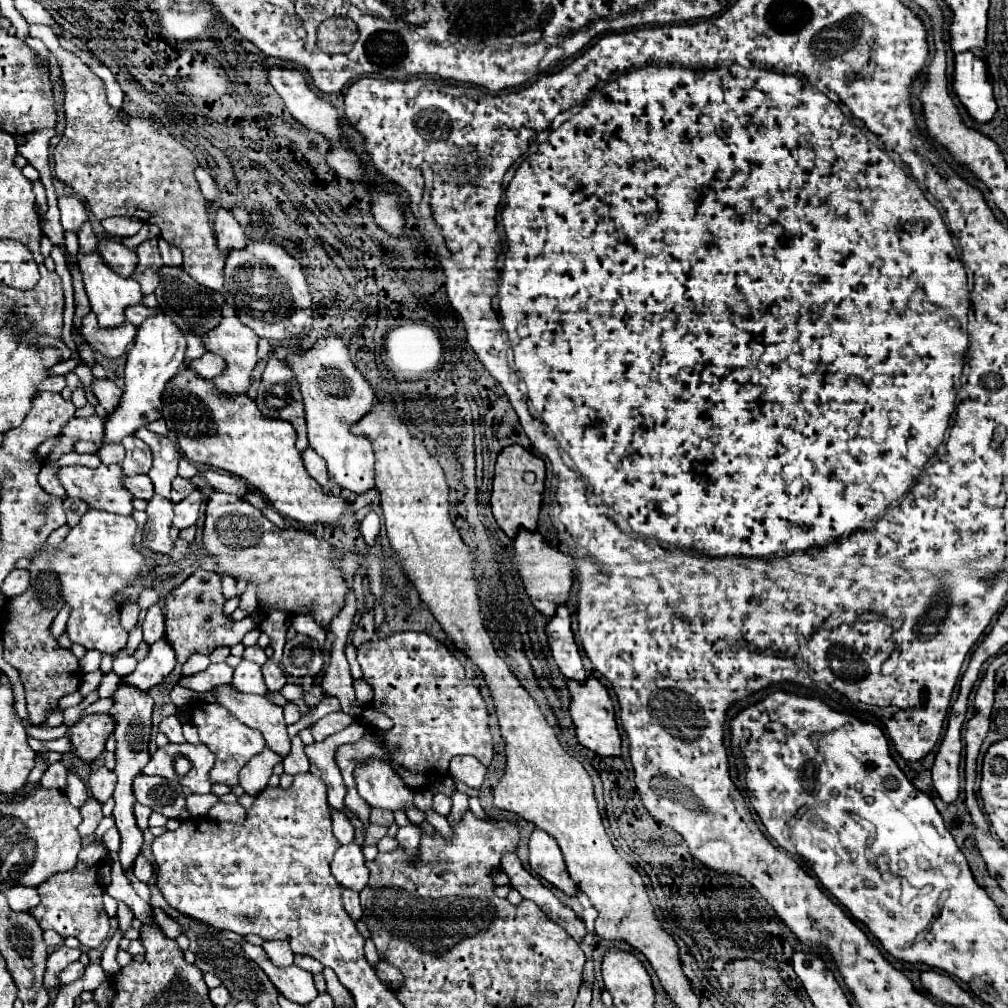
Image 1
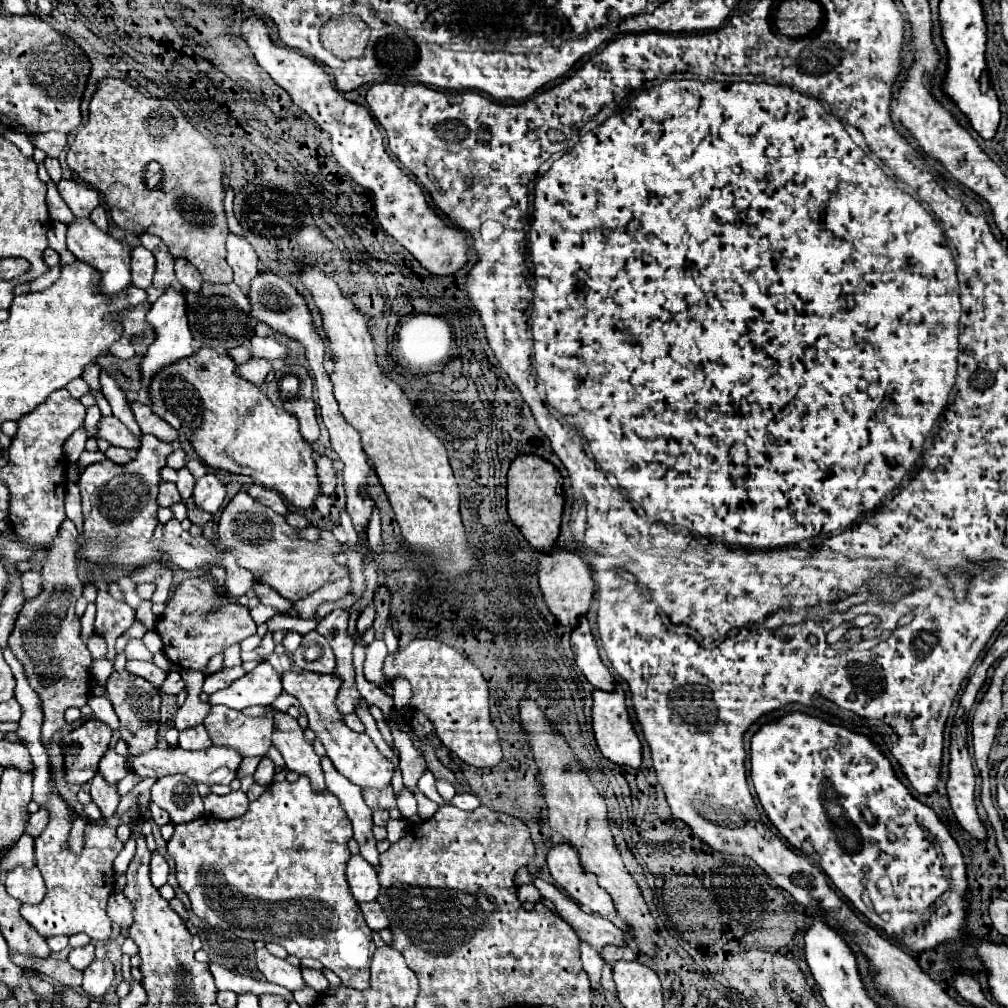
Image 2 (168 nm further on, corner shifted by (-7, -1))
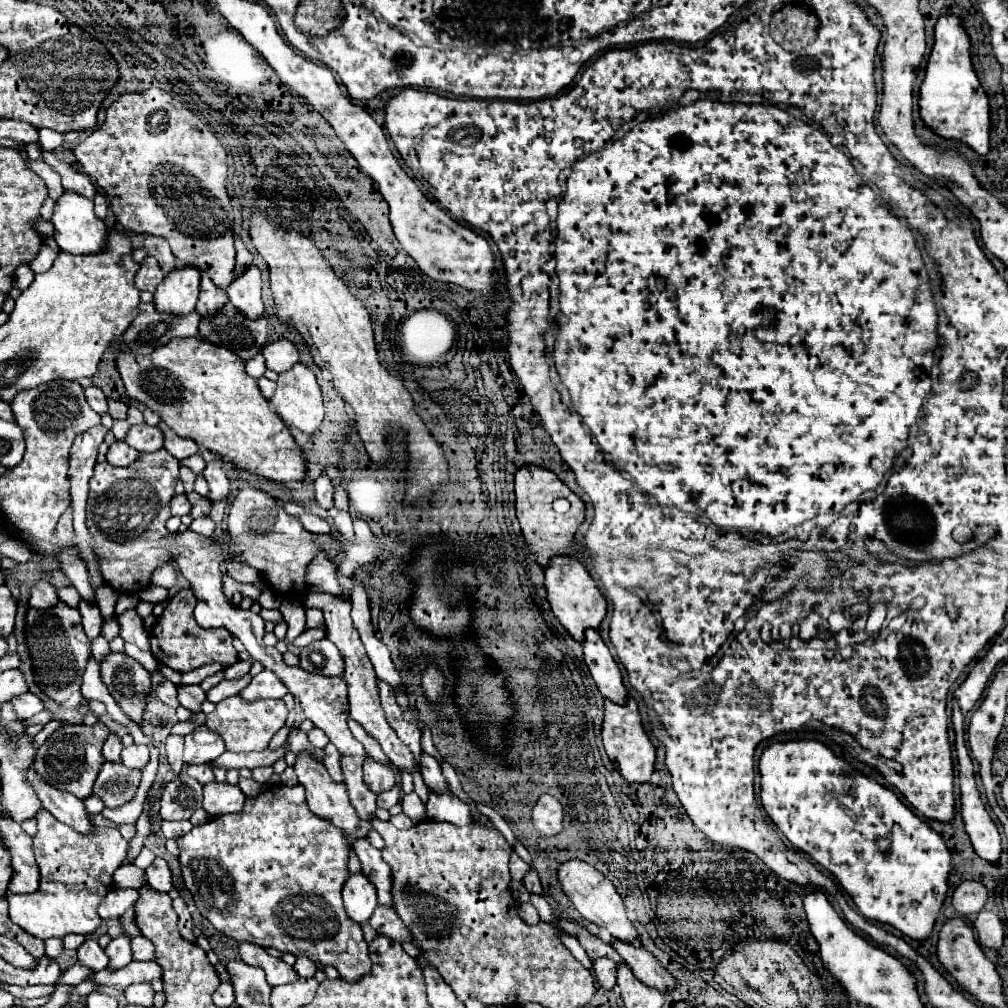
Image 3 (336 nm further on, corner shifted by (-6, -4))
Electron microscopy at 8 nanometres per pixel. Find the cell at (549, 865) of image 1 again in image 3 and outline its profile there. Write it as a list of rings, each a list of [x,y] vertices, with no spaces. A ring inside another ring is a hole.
[[[573,859],[573,861],[567,861],[567,863],[561,865],[561,869],[559,869],[559,881],[561,881],[561,887],[563,887],[565,895],[571,899],[573,907],[589,923],[605,927],[607,931],[611,931],[611,935],[615,935],[615,939],[619,939],[623,943],[635,943],[635,945],[639,945],[639,933],[637,933],[637,929],[633,927],[633,923],[629,921],[629,917],[625,913],[623,897],[617,893],[617,889],[613,887],[613,883],[603,873],[599,873],[595,867],[583,863],[579,859]]]

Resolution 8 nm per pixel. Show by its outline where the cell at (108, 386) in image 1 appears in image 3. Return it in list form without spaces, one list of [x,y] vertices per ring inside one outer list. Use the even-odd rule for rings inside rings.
[[[161,425],[161,431],[165,431],[165,449],[173,457],[179,457],[179,461],[199,453],[199,445],[193,439],[185,439],[185,437],[175,435],[167,425]]]

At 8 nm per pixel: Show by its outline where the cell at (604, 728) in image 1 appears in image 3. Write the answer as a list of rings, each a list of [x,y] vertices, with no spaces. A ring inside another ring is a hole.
[[[629,699],[627,705],[617,705],[613,701],[605,701],[605,721],[603,721],[603,745],[613,763],[613,767],[629,781],[629,783],[649,783],[655,771],[657,749],[651,743],[649,735],[643,729],[641,715],[635,699]]]

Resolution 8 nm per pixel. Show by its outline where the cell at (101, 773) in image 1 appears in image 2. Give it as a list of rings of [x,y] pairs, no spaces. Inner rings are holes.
[[[108,750],[104,754],[104,760],[100,760],[100,770],[98,770],[104,780],[112,782],[112,784],[118,784],[128,772],[126,772],[126,758],[116,754],[114,750]]]

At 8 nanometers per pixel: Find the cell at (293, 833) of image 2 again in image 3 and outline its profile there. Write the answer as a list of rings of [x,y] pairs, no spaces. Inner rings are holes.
[[[269,785],[265,787],[257,797],[253,799],[247,799],[245,801],[245,807],[241,813],[231,813],[231,815],[221,815],[221,817],[213,817],[209,819],[207,823],[203,825],[197,825],[193,827],[187,835],[183,835],[181,839],[177,839],[177,845],[179,845],[179,861],[181,861],[181,873],[183,873],[183,881],[185,881],[185,887],[191,891],[193,899],[195,899],[195,905],[199,907],[199,911],[203,913],[203,917],[223,935],[243,943],[255,943],[255,945],[261,945],[261,947],[275,947],[279,949],[281,953],[293,953],[293,955],[307,955],[309,959],[313,961],[319,961],[321,965],[333,965],[343,979],[347,981],[355,981],[363,975],[367,975],[371,971],[371,959],[369,959],[369,949],[367,949],[367,943],[363,939],[363,931],[361,931],[361,925],[351,921],[343,909],[343,901],[341,901],[341,887],[343,883],[347,881],[349,877],[349,871],[347,871],[347,859],[349,859],[349,849],[347,849],[347,841],[345,841],[345,835],[341,829],[333,827],[329,821],[317,817],[317,815],[311,815],[309,807],[307,807],[307,801],[305,801],[305,791],[301,785],[295,785],[295,787],[285,787],[285,785]]]

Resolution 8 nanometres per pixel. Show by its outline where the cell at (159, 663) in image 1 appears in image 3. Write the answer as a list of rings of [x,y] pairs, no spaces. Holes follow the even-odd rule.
[[[185,685],[179,689],[179,701],[185,709],[197,713],[201,711],[201,703],[207,699],[207,693],[199,685]]]

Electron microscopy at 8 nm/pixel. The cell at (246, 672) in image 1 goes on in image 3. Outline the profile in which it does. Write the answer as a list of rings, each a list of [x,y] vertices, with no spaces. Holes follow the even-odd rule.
[[[263,669],[239,695],[247,701],[255,701],[255,699],[283,699],[285,693],[287,687],[277,679],[277,675],[273,671]]]

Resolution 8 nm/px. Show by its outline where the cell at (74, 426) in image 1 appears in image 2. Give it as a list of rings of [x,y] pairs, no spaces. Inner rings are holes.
[[[102,416],[100,420],[100,428],[96,438],[104,438],[114,446],[122,446],[122,448],[140,448],[140,438],[136,438],[118,418],[114,416]]]

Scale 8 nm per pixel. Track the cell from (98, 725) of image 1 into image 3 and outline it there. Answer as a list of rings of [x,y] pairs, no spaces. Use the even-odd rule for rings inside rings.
[[[103,723],[95,725],[63,725],[57,731],[53,731],[47,741],[37,749],[33,767],[37,775],[53,785],[59,791],[73,793],[79,799],[87,799],[93,795],[93,783],[99,775],[101,765],[105,763],[101,747],[105,739],[109,737],[109,729]]]

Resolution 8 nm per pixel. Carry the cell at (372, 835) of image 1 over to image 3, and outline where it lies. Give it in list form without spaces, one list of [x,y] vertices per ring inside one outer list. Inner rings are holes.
[[[397,783],[395,789],[391,787],[391,791],[383,791],[377,797],[377,805],[383,807],[383,809],[391,809],[395,803],[399,803],[399,797],[401,797],[401,789],[399,789],[399,783]]]

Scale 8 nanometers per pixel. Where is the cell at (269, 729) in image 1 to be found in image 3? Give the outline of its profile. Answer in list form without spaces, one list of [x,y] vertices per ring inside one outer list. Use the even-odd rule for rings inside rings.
[[[301,753],[297,755],[297,763],[295,763],[295,773],[299,777],[299,783],[305,787],[307,791],[307,803],[309,803],[309,809],[319,815],[321,819],[327,819],[331,821],[335,827],[339,827],[343,833],[345,833],[345,839],[349,843],[349,847],[353,845],[355,839],[361,839],[361,837],[367,837],[369,831],[371,831],[371,825],[369,823],[363,823],[363,819],[359,819],[359,815],[355,815],[355,807],[351,807],[351,801],[347,799],[347,789],[343,787],[343,783],[335,783],[325,765],[317,763],[311,755],[307,753]]]

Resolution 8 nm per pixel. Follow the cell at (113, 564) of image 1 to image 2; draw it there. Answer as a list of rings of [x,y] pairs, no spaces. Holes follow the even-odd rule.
[[[130,638],[124,648],[124,654],[128,660],[152,660],[152,654],[146,650],[140,638]]]

